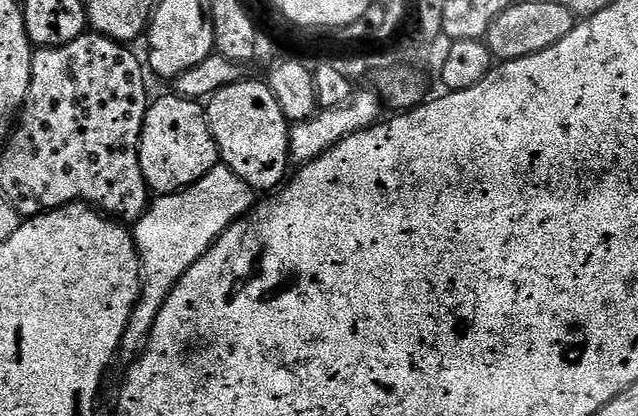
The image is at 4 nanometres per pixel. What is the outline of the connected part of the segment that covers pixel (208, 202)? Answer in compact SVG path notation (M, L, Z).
M218 163L214 169L202 177L194 185L185 187L181 191L174 192L173 195L162 195L153 198L149 202L144 216L134 224L134 238L136 241L136 251L140 254L140 296L130 313L130 325L126 325L126 333L120 342L119 358L127 361L139 359L140 353L146 349L150 333L154 329L154 321L158 313L162 313L162 305L166 297L170 297L170 289L178 285L178 281L198 261L206 254L213 242L226 230L236 219L248 214L256 203L256 193L252 187L246 185L244 181L224 164Z

